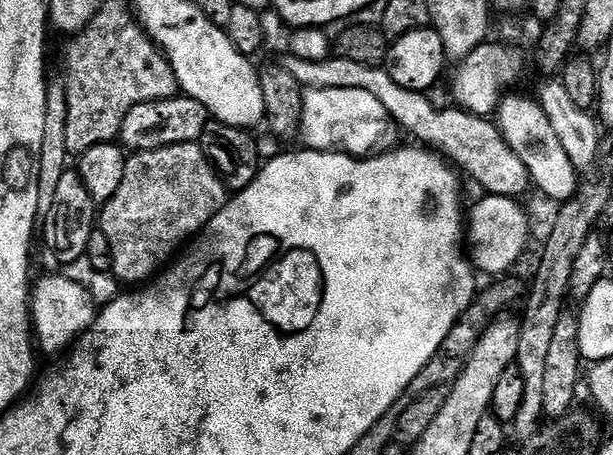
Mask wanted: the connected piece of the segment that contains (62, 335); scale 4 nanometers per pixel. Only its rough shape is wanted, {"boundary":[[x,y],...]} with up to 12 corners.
{"boundary":[[63,273],[30,290],[39,353],[72,349],[98,306]]}

